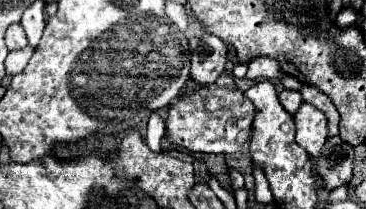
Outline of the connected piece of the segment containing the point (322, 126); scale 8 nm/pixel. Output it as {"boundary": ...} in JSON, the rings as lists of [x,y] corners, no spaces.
{"boundary":[[[301,102],[299,110],[293,114],[297,128],[297,144],[305,148],[311,156],[319,156],[327,136],[327,118],[315,106]]]}

